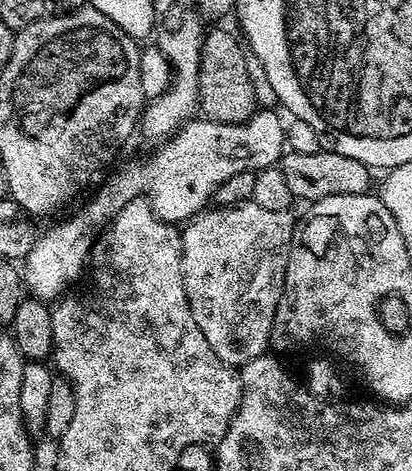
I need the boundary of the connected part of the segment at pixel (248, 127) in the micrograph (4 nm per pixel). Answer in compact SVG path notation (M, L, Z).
M258 109L243 123L214 123L205 117L195 117L169 137L163 138L155 146L159 147L143 163L130 163L123 171L116 172L91 197L90 204L86 207L86 215L74 215L71 219L66 219L63 223L48 228L43 235L41 232L35 238L32 249L26 254L24 260L24 266L26 266L26 271L24 267L24 283L29 294L33 298L43 301L57 300L69 288L66 287L69 283L74 283L81 277L85 267L87 270L88 247L86 251L86 243L93 244L95 242L96 231L94 235L94 227L98 227L97 229L105 228L110 220L118 216L120 209L124 209L132 200L141 199L147 195L150 206L153 207L160 219L166 223L182 225L193 219L213 200L216 189L220 185L224 185L224 181L228 181L228 177L236 177L236 173L241 171L257 173L266 167L275 166L281 160L286 147L286 129L283 120L278 120L277 113L278 111L274 109Z

